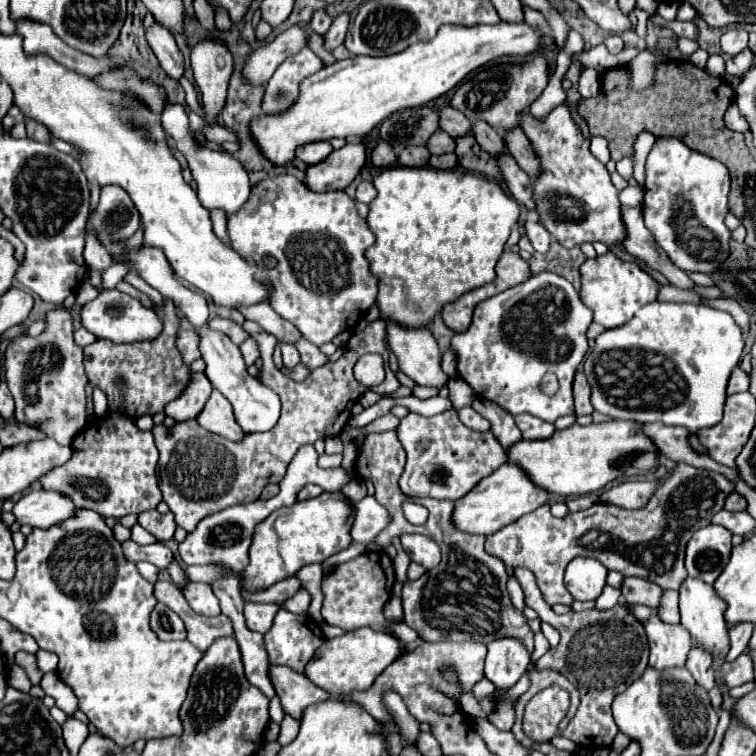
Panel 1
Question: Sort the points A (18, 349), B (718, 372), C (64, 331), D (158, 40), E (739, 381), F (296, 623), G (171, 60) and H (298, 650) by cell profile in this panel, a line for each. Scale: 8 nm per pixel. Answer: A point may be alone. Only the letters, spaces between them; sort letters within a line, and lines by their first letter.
A C
B
D G
E
F H

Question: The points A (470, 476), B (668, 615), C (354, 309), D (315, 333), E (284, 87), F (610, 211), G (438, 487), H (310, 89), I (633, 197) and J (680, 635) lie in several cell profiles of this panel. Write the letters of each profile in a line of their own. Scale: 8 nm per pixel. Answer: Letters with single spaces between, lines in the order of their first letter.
A G
B
C D
E
F
H
I
J

